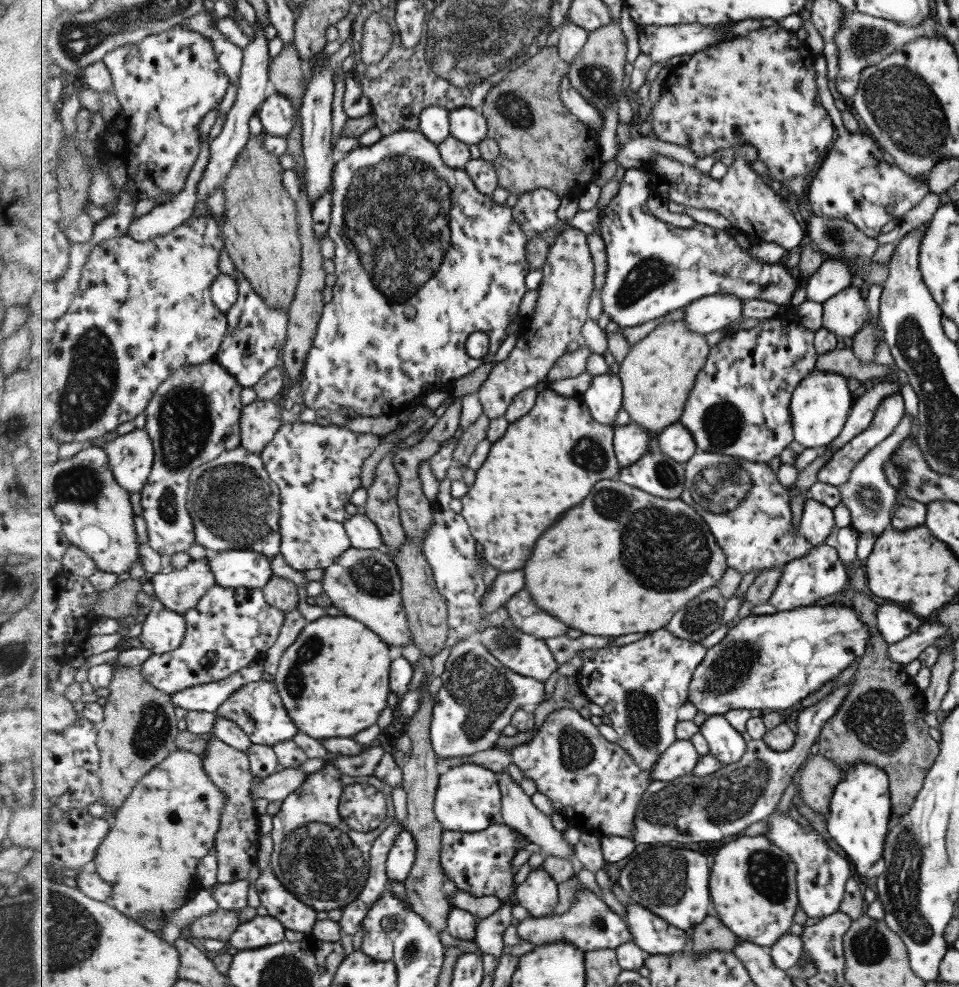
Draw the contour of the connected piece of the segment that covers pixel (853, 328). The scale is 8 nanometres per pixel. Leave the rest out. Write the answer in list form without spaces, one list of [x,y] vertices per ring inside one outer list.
[[[849,285],[824,300],[821,326],[838,338],[851,338],[863,328],[868,314],[859,289]]]

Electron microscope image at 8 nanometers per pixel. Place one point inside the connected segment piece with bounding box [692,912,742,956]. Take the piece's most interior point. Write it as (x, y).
(712, 934)

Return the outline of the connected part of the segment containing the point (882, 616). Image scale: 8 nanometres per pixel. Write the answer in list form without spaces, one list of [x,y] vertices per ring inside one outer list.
[[[878,602],[877,610],[875,610],[875,624],[879,629],[880,637],[888,645],[899,642],[907,634],[915,632],[922,621],[899,606],[889,606],[889,604]]]

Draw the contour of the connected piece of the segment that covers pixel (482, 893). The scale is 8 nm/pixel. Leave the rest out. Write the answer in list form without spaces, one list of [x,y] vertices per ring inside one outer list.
[[[507,824],[489,826],[481,832],[459,832],[444,830],[442,836],[441,864],[443,872],[459,889],[477,897],[497,896],[501,904],[513,901],[513,908],[517,903],[514,897],[516,888],[513,884],[511,862],[521,848],[529,849],[533,845],[530,840],[519,831]]]

